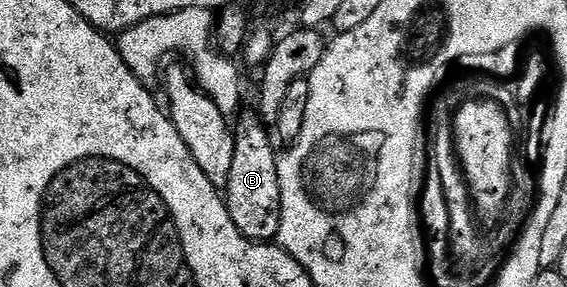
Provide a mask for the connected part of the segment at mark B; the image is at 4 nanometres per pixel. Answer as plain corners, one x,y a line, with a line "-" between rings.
259,114
243,115
239,116
240,124
234,127
236,148
226,188
226,202
230,217
240,232
253,243
266,243
276,239
280,228
282,193
278,185
278,151
272,148
273,136

